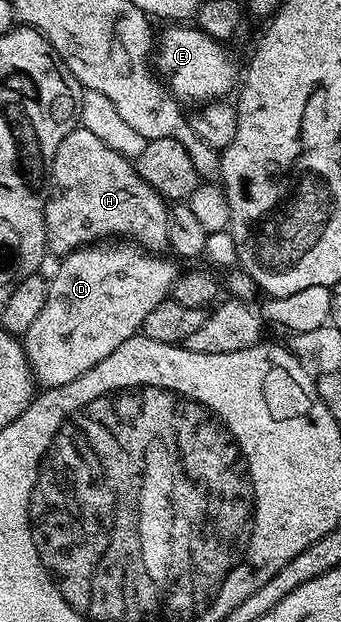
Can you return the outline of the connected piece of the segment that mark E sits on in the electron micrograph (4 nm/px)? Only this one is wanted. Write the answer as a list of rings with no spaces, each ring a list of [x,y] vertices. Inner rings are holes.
[[[196,26],[166,28],[169,29],[162,36],[160,33],[155,44],[155,71],[173,99],[185,106],[204,106],[228,97],[225,95],[232,88],[234,91],[239,80],[239,68],[237,72],[228,50],[225,49],[228,47]]]

